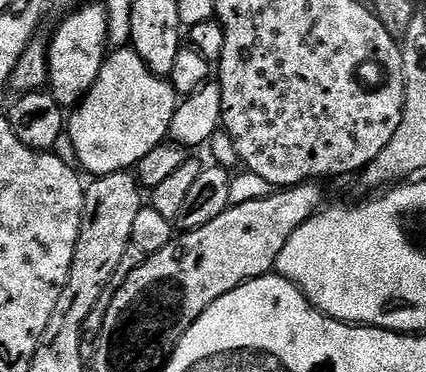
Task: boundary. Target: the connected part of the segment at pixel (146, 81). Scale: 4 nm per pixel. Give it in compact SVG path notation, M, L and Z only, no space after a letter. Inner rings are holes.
M132 46L114 47L106 55L99 78L95 78L95 86L91 86L80 104L72 109L67 120L67 134L71 142L75 142L75 154L79 154L81 168L89 171L93 178L132 169L143 157L151 154L155 146L166 143L178 103L177 91L168 79L155 75Z

